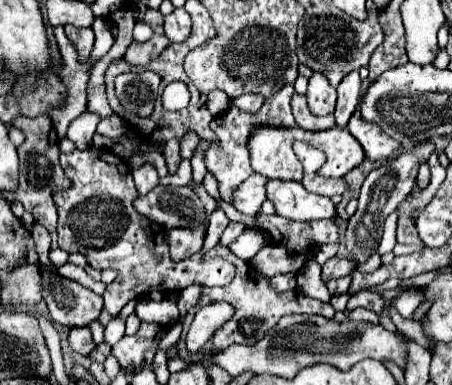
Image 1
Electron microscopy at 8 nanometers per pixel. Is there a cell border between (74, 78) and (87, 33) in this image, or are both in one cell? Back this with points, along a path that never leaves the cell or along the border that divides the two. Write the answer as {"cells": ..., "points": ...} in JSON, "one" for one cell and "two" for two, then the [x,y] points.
{"cells":"two","points":[[65,27],[65,32],[67,33],[69,40],[71,40],[71,42],[77,47],[79,58],[82,61],[87,61],[88,59],[90,59]]}

